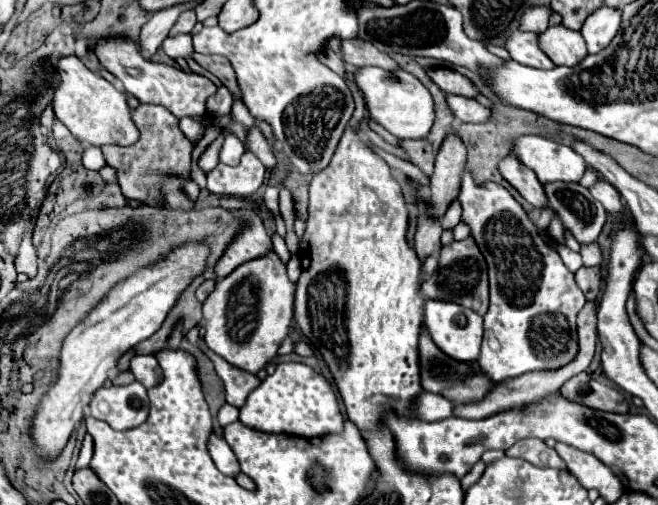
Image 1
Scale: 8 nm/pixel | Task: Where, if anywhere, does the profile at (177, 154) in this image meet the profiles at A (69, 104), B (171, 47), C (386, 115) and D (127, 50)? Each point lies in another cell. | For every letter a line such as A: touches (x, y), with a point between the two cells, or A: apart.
A: touches (133, 143)
B: apart
C: apart
D: touches (161, 106)

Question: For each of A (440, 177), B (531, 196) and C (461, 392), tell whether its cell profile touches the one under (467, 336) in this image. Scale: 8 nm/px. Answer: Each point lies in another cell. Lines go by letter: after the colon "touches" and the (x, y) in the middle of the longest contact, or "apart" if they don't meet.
A: apart
B: apart
C: touches (444, 351)

